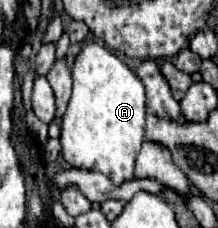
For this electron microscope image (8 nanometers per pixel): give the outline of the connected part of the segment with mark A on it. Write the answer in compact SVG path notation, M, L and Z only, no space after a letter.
M85 41L73 65L73 93L61 125L61 155L75 167L99 171L117 187L135 179L133 165L145 131L145 87L105 45Z

